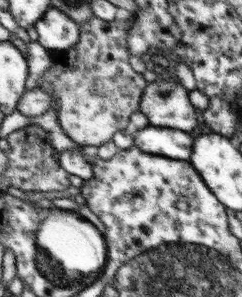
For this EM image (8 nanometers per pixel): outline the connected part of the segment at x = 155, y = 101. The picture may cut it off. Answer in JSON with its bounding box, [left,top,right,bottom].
[140,77,197,132]

